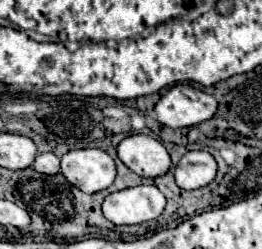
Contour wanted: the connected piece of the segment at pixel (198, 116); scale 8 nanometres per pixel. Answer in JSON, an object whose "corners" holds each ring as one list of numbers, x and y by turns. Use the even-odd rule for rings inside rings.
{"corners":[[174,85,154,107,156,117,166,127,192,127,208,121,218,111,218,101,190,85]]}

